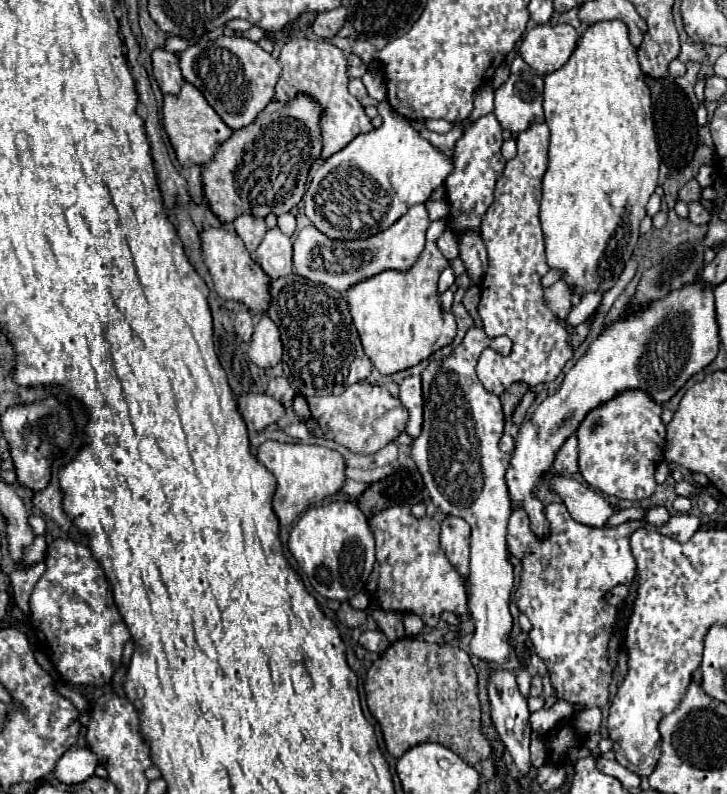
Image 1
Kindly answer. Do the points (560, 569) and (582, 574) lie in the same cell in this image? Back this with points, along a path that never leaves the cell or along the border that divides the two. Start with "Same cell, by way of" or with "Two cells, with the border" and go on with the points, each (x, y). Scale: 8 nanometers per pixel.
Same cell, by way of (572, 576), (579, 571)

